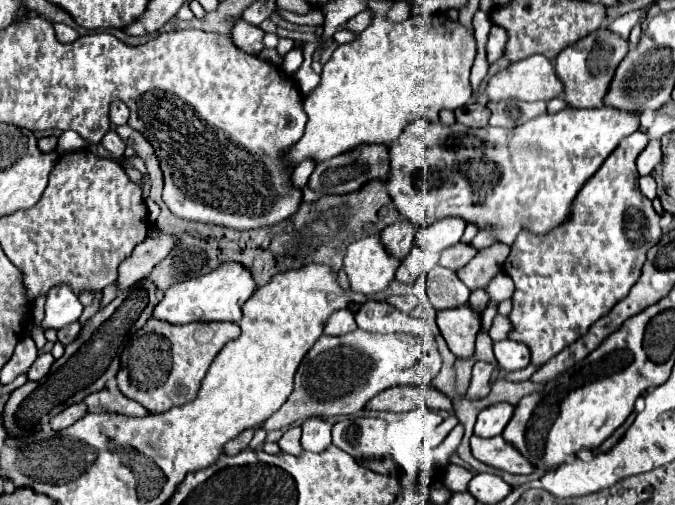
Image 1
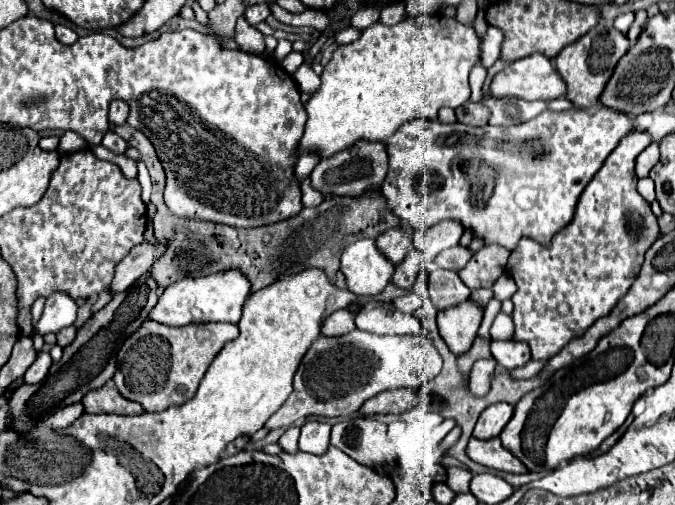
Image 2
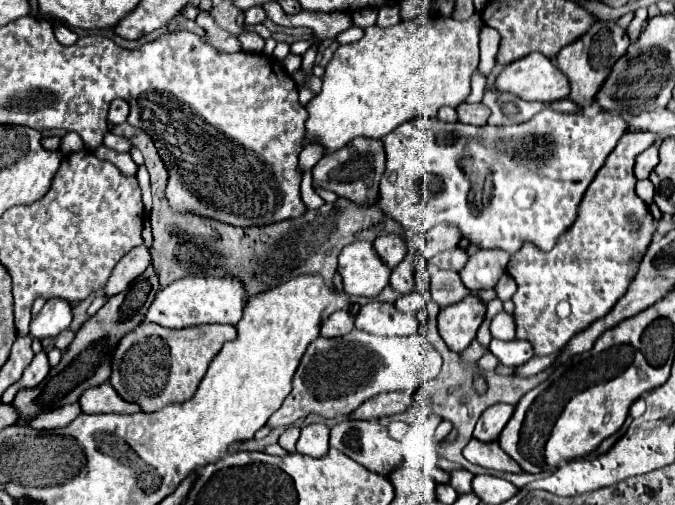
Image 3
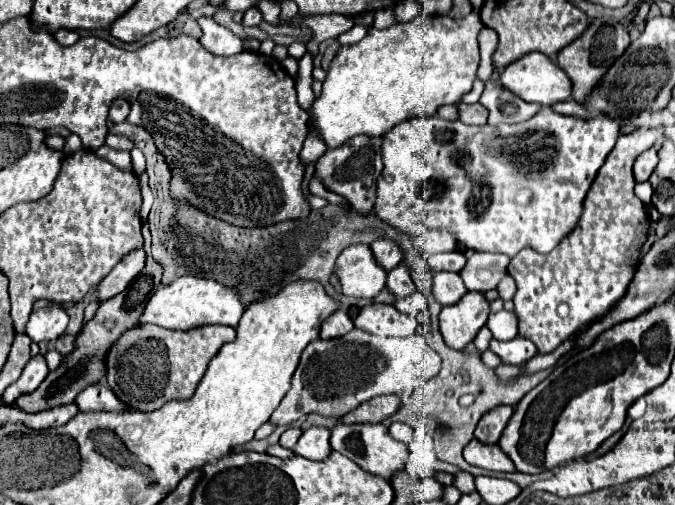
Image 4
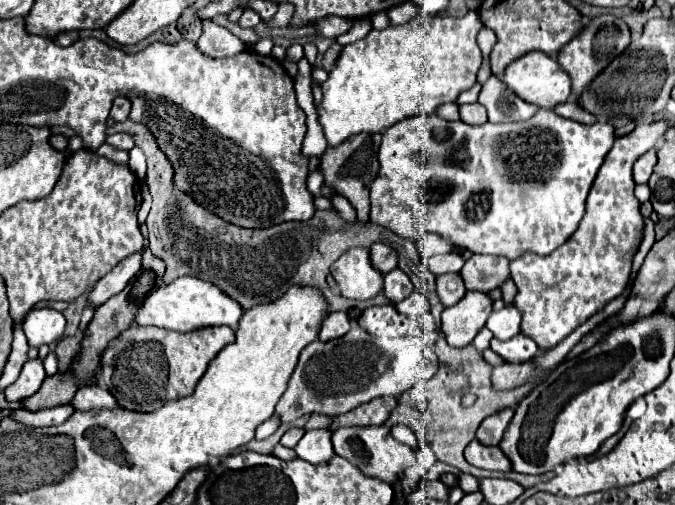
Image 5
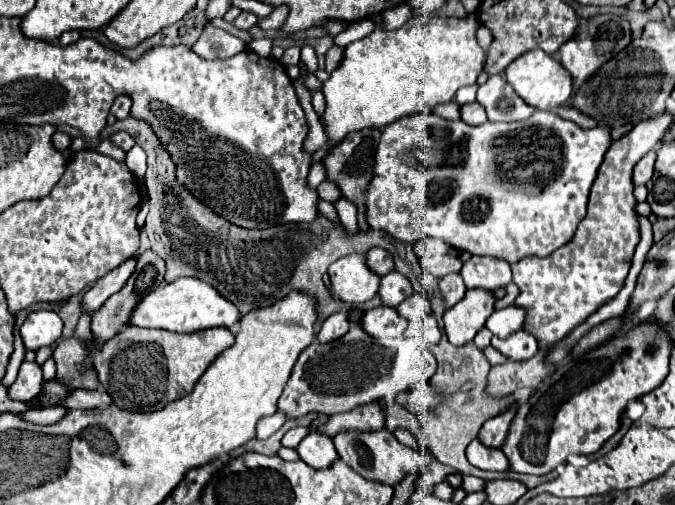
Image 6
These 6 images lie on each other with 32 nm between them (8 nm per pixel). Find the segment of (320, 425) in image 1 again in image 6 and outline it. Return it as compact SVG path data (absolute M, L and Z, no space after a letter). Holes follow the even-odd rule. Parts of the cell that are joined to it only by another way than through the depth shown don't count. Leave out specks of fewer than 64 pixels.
M310 432L296 448L300 458L312 468L326 468L336 460L336 450L332 440L324 436L324 432Z

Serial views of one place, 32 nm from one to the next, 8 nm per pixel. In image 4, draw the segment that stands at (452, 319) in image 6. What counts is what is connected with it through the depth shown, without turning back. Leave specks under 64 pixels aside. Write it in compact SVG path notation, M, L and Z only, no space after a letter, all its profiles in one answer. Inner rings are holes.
M468 292L464 300L440 312L440 332L450 348L464 350L488 320L488 300L480 292Z

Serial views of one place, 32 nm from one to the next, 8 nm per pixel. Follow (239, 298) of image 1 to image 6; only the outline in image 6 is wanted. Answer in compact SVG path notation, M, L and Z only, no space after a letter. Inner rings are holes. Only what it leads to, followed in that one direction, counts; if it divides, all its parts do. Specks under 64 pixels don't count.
M178 278L170 284L162 284L150 294L144 296L144 300L136 306L132 314L132 324L144 326L144 328L162 328L170 332L196 332L204 328L216 328L226 326L230 330L236 330L240 320L238 308L220 296L216 288L202 282L200 278Z

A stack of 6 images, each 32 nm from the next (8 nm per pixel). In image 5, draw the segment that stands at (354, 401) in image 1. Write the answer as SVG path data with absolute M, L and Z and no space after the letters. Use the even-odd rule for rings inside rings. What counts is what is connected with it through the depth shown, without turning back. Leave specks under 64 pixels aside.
M354 324L352 330L342 338L328 340L328 342L314 340L312 344L308 344L304 348L304 352L300 354L298 366L290 378L288 390L284 392L284 396L280 398L280 402L276 406L274 418L278 418L282 424L298 420L300 416L306 416L312 412L334 418L334 416L346 414L346 412L354 410L356 406L370 402L372 398L378 398L378 396L402 396L404 392L408 394L416 384L424 384L426 380L430 380L438 372L438 366L440 366L438 356L420 338L412 338L412 336L376 338Z

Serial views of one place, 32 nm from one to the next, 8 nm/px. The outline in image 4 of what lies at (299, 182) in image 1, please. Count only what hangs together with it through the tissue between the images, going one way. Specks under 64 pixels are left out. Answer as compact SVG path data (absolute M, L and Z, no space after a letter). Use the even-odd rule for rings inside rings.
M308 132L308 138L306 138L304 148L302 148L302 152L300 152L302 164L304 164L304 166L310 166L310 164L316 162L324 152L326 152L326 144L322 144L320 136L316 136L314 132Z

